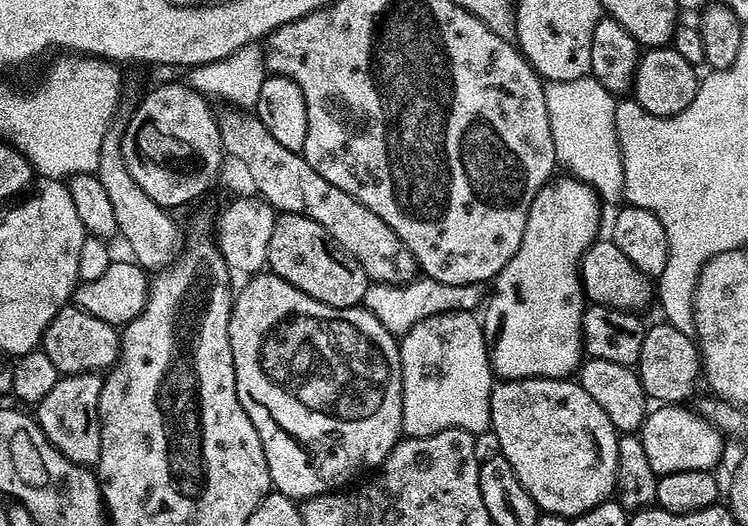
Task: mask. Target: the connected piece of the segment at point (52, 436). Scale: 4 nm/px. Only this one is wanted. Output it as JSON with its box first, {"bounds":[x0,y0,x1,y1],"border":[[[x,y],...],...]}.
{"bounds":[34,372,104,466],"border":[[[83,372],[73,376],[61,375],[58,382],[54,382],[54,390],[42,398],[42,402],[35,405],[34,419],[46,434],[48,441],[58,449],[70,462],[81,466],[95,466],[100,460],[100,415],[98,414],[98,394],[102,394],[104,381],[101,373]]]}

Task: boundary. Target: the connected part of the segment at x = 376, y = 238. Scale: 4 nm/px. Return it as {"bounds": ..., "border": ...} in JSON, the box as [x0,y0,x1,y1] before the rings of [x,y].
{"bounds":[219,110,418,284],"border":[[[224,110],[219,113],[220,133],[225,153],[232,156],[248,171],[252,184],[257,193],[267,200],[277,213],[293,212],[302,214],[306,218],[314,218],[330,234],[337,244],[342,245],[346,251],[362,266],[368,275],[369,281],[377,284],[406,284],[417,279],[418,269],[412,251],[407,248],[374,214],[374,210],[366,210],[358,198],[346,194],[346,190],[338,190],[310,162],[306,162],[301,153],[286,150],[275,138],[270,138],[266,126],[251,111]]]}

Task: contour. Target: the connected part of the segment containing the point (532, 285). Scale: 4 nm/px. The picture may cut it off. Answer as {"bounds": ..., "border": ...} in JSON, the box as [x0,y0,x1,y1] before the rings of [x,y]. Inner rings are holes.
{"bounds":[482,175,602,380],"border":[[[565,175],[563,179],[553,179],[545,184],[542,190],[538,190],[538,194],[530,206],[530,214],[526,218],[526,230],[522,234],[522,242],[518,246],[514,258],[510,258],[510,262],[506,262],[506,266],[502,266],[502,270],[496,275],[496,279],[490,288],[490,295],[482,308],[484,337],[488,340],[488,357],[492,363],[493,373],[500,380],[525,380],[526,378],[554,378],[559,380],[575,373],[582,363],[582,353],[584,352],[582,318],[586,307],[586,297],[584,295],[584,287],[580,285],[580,260],[584,256],[586,249],[592,245],[592,241],[597,239],[599,232],[596,231],[600,228],[602,201],[589,184],[582,183],[575,176]]]}

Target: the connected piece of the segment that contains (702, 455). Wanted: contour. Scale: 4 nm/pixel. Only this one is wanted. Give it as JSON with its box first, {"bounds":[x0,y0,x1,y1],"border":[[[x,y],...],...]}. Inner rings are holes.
{"bounds":[638,404,725,477],"border":[[[665,404],[656,406],[649,411],[644,418],[644,423],[638,429],[638,435],[642,442],[642,447],[646,449],[646,458],[650,462],[650,470],[656,472],[657,477],[666,474],[674,474],[678,470],[706,470],[713,471],[720,460],[720,455],[724,452],[725,437],[713,424],[706,422],[691,407],[678,404]]]}

